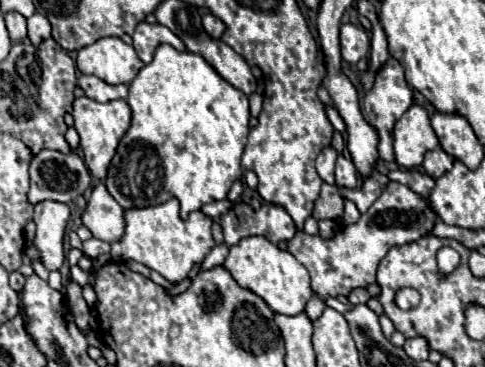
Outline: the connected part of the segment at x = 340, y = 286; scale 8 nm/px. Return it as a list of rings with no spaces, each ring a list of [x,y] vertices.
[[[389,182],[381,196],[371,204],[365,214],[361,214],[355,224],[339,228],[331,240],[325,240],[319,234],[311,236],[299,230],[293,236],[293,248],[289,240],[287,252],[293,252],[293,256],[309,270],[311,290],[319,298],[347,296],[355,288],[367,288],[369,284],[375,284],[377,264],[385,258],[389,248],[411,244],[431,234],[437,220],[439,218],[425,196],[413,192],[399,182]]]

